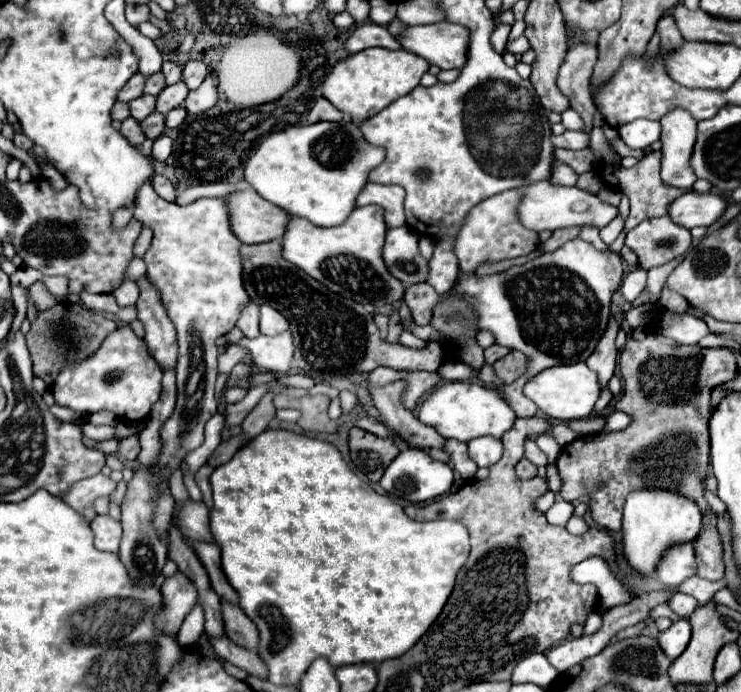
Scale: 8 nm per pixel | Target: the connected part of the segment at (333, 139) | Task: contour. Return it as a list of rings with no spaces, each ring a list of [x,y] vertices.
[[[319,121],[269,135],[247,159],[245,181],[291,217],[305,217],[319,227],[335,227],[355,209],[355,197],[367,183],[369,171],[383,157],[385,151],[369,145],[353,121]]]

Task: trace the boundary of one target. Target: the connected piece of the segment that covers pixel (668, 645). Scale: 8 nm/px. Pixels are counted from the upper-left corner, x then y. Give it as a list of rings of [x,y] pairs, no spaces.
[[[683,619],[673,623],[667,631],[659,633],[659,637],[657,637],[661,649],[671,659],[677,659],[685,651],[689,639],[691,639],[691,625],[689,625],[689,621],[683,621]]]

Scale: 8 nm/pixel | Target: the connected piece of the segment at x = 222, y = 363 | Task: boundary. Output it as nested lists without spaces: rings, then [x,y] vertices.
[[[227,345],[227,351],[219,355],[219,371],[229,373],[237,363],[251,363],[249,351],[245,351],[241,345]]]

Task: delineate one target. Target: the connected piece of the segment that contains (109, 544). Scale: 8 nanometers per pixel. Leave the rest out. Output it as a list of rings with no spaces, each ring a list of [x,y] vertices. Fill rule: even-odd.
[[[97,515],[91,521],[91,529],[95,533],[95,547],[99,551],[117,551],[121,541],[121,523],[111,515]]]

